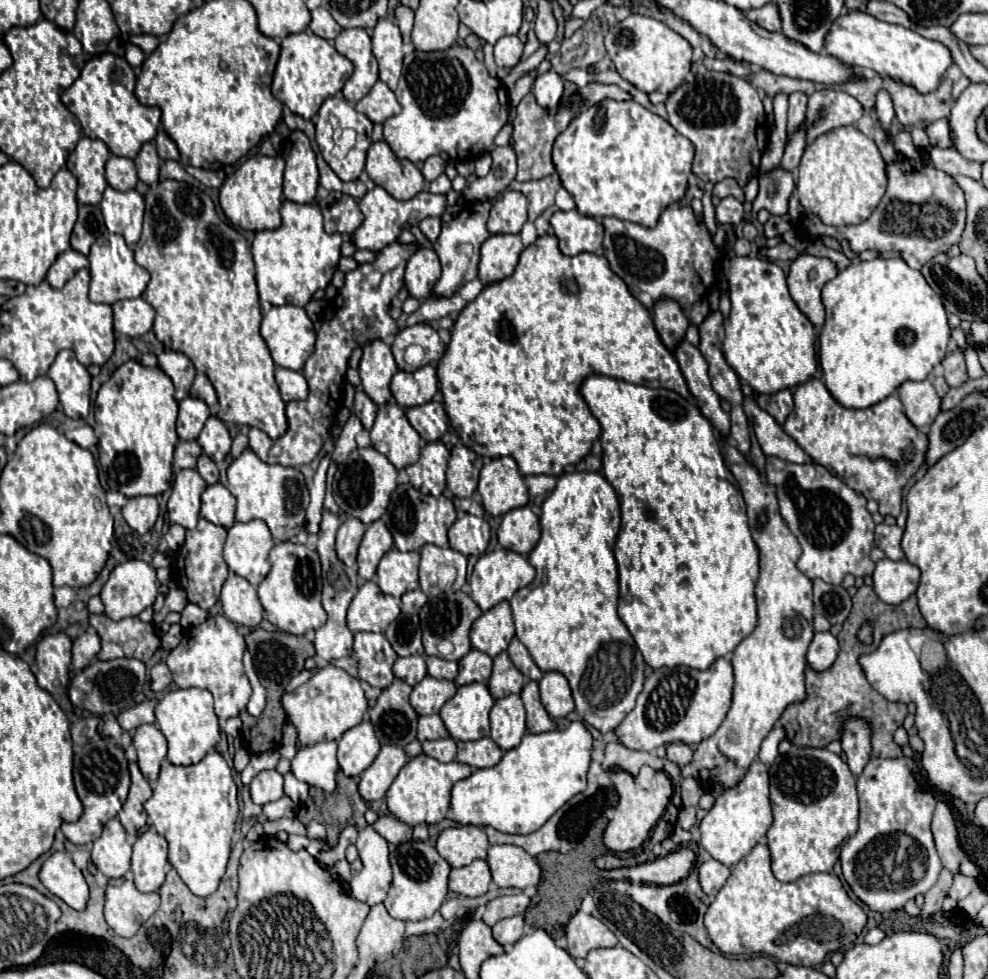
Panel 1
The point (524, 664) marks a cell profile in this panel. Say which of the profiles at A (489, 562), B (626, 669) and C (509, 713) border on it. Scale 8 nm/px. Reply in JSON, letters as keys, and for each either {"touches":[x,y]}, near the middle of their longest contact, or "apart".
{"A":"apart","B":{"touches":[529,653]},"C":"apart"}

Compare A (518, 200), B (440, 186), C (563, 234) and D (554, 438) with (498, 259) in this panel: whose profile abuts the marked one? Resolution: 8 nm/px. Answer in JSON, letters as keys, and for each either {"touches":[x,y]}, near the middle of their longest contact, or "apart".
{"A":{"touches":[505,233]},"B":"apart","C":"apart","D":{"touches":[508,275]}}

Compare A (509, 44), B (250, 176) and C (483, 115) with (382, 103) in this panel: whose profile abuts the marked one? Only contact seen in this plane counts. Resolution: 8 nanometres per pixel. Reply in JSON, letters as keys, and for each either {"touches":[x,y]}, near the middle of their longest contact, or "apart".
{"A":"apart","B":"apart","C":{"touches":[399,105]}}

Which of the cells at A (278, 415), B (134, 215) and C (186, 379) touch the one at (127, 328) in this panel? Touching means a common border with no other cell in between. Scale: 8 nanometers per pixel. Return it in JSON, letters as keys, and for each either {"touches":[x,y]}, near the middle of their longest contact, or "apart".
{"A":{"touches":[153,309]},"B":"apart","C":"apart"}

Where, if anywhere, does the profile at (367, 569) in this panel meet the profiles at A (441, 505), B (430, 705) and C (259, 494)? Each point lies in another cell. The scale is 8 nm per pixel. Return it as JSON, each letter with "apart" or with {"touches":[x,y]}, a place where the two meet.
{"A":{"touches":[389,531]},"B":"apart","C":"apart"}

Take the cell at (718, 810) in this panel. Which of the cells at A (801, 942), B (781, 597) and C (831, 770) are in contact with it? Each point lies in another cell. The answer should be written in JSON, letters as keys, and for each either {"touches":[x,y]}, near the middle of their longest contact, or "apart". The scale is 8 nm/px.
{"A":{"touches":[748,853]},"B":{"touches":[749,767]},"C":{"touches":[769,801]}}

